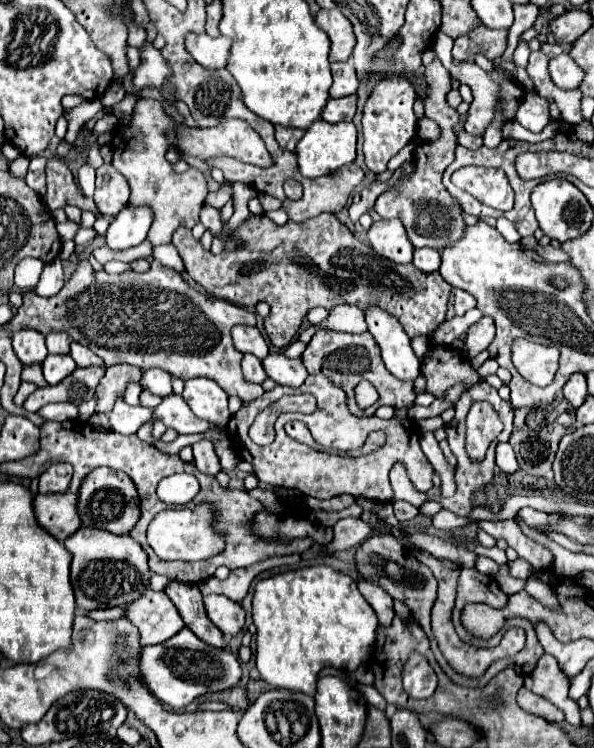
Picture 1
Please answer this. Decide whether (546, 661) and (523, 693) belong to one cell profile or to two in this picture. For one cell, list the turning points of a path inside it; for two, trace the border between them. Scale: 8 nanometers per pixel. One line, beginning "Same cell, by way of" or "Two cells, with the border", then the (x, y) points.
Two cells, with the border (522, 684), (534, 692), (534, 694), (547, 698), (555, 707), (560, 708), (565, 714), (566, 724)

